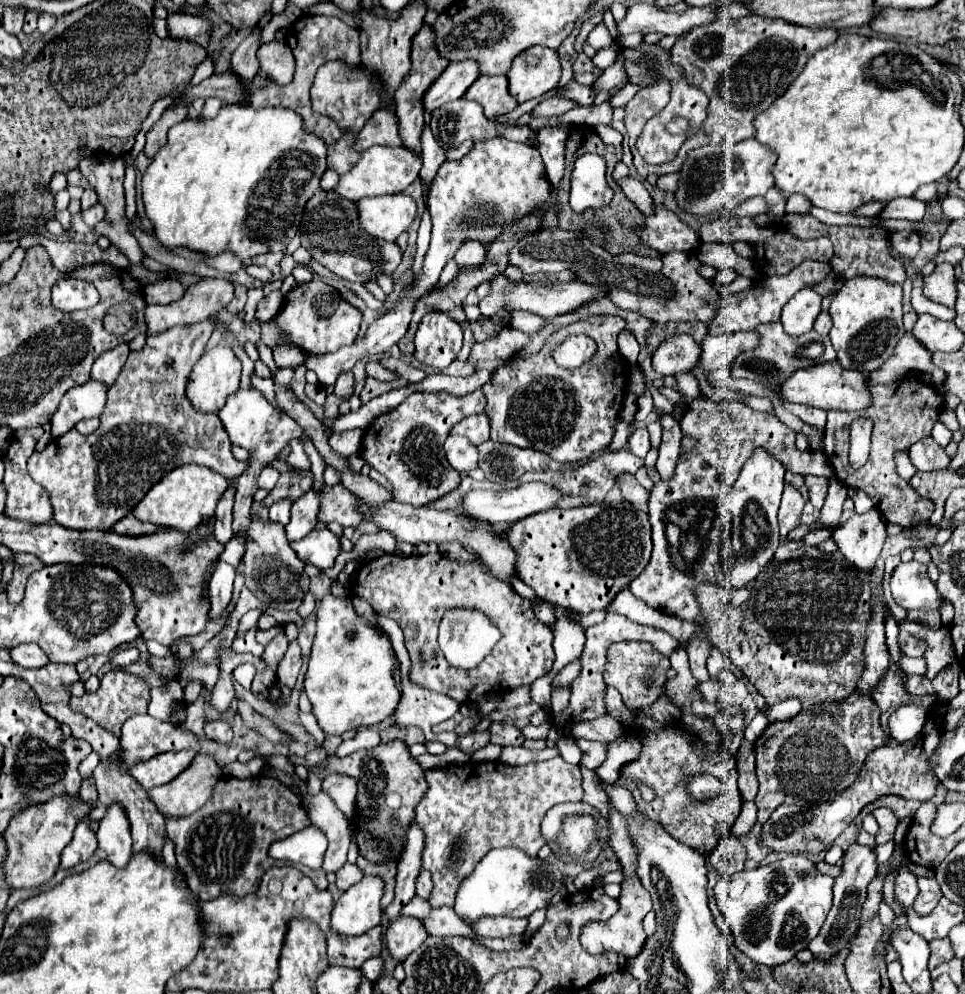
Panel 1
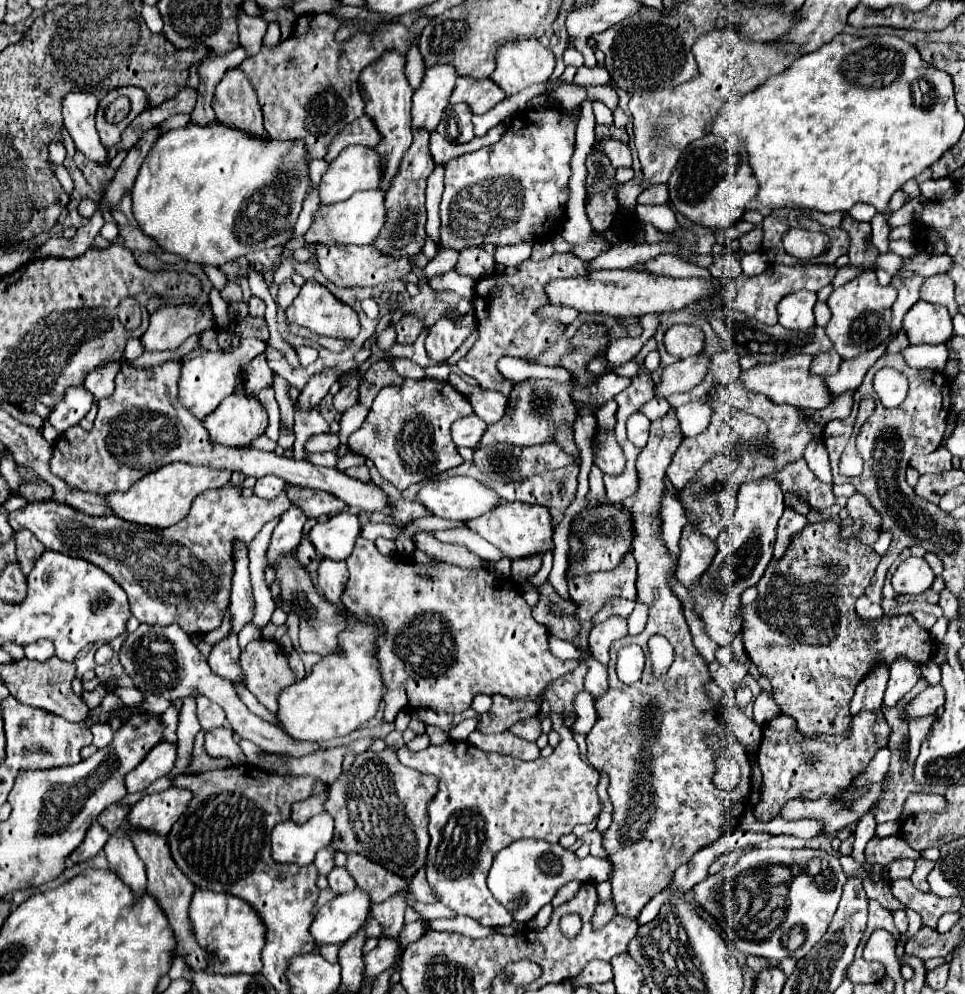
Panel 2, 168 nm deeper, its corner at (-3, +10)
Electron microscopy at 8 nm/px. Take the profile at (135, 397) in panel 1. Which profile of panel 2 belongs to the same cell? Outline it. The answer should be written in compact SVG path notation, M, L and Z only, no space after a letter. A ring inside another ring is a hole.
M165 362L153 368L133 368L123 364L115 376L115 392L99 400L99 412L91 432L83 432L79 426L69 428L61 434L53 446L53 458L49 462L51 472L61 476L69 486L109 494L115 490L125 492L133 482L143 478L149 472L159 470L171 462L187 464L205 464L213 468L229 468L243 472L245 476L267 476L275 474L283 478L285 484L325 490L349 508L361 508L365 512L385 512L389 510L389 496L375 486L373 482L359 482L349 478L335 468L315 466L307 460L293 460L277 456L275 452L263 452L257 448L225 448L211 444L207 430L201 420L187 412L177 400L177 380L179 380L179 362Z

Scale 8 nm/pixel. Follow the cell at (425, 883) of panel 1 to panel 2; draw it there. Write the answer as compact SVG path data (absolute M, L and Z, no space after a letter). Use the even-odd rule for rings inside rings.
M421 868L413 878L411 878L411 894L415 900L423 902L423 904L433 904L435 900L435 892L431 892L431 886L427 884L425 878L425 868Z

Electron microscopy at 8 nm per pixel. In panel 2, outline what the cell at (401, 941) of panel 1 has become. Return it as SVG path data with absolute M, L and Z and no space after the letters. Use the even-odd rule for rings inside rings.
M379 938L377 948L373 948L371 952L363 954L363 962L365 962L365 976L363 978L375 978L377 974L381 974L383 970L387 970L395 960L397 960L397 950L399 950L399 940L397 938Z

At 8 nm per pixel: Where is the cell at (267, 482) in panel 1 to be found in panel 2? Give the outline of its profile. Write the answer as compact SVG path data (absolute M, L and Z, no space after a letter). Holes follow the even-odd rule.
M263 476L263 478L257 478L257 484L253 488L255 496L259 498L265 498L265 500L273 500L275 496L279 496L285 488L285 482L277 476Z

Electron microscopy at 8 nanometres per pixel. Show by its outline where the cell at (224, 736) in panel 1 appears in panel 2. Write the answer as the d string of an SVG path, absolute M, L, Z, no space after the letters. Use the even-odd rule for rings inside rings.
M227 726L213 728L205 734L205 752L211 758L229 758L231 764L245 764L247 758L233 740L233 730Z

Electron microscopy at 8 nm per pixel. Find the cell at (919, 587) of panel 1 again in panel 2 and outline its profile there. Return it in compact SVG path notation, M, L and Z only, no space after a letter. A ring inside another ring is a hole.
M909 556L899 564L891 582L897 594L921 594L925 592L935 580L933 570L925 562L925 558Z

